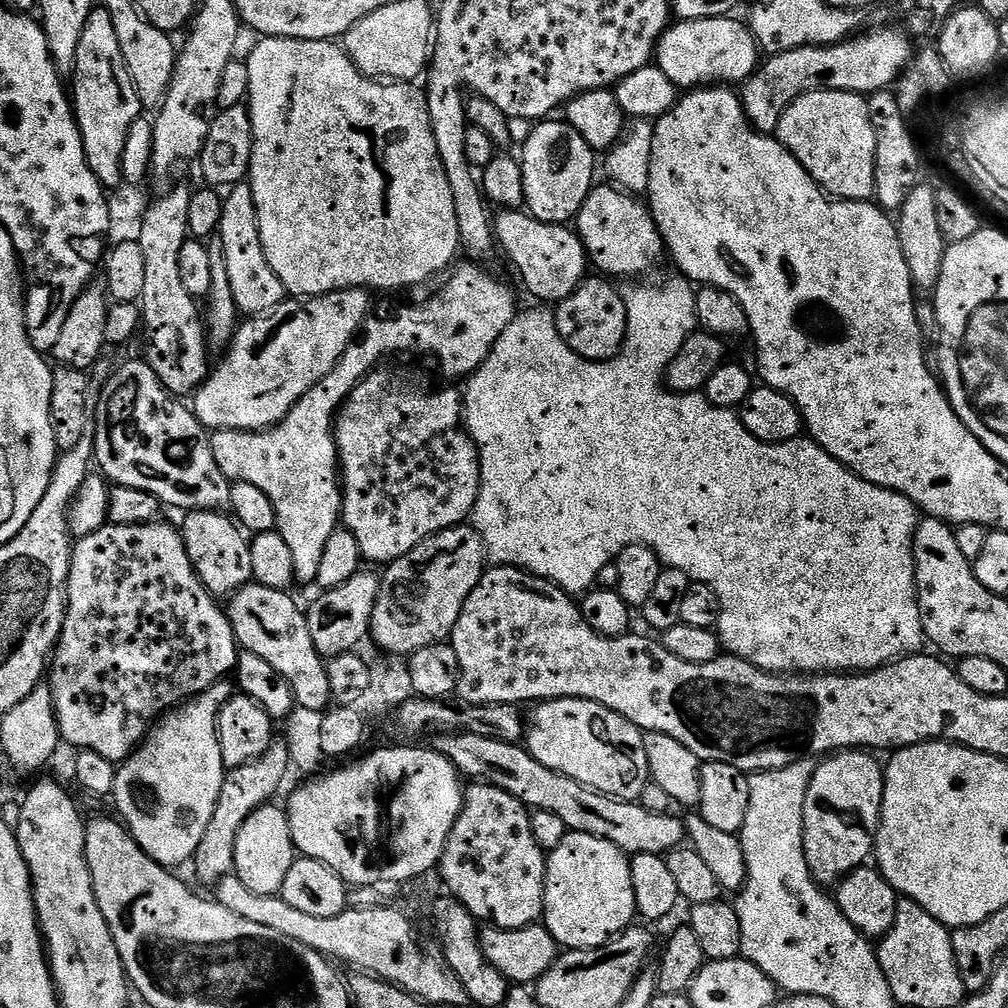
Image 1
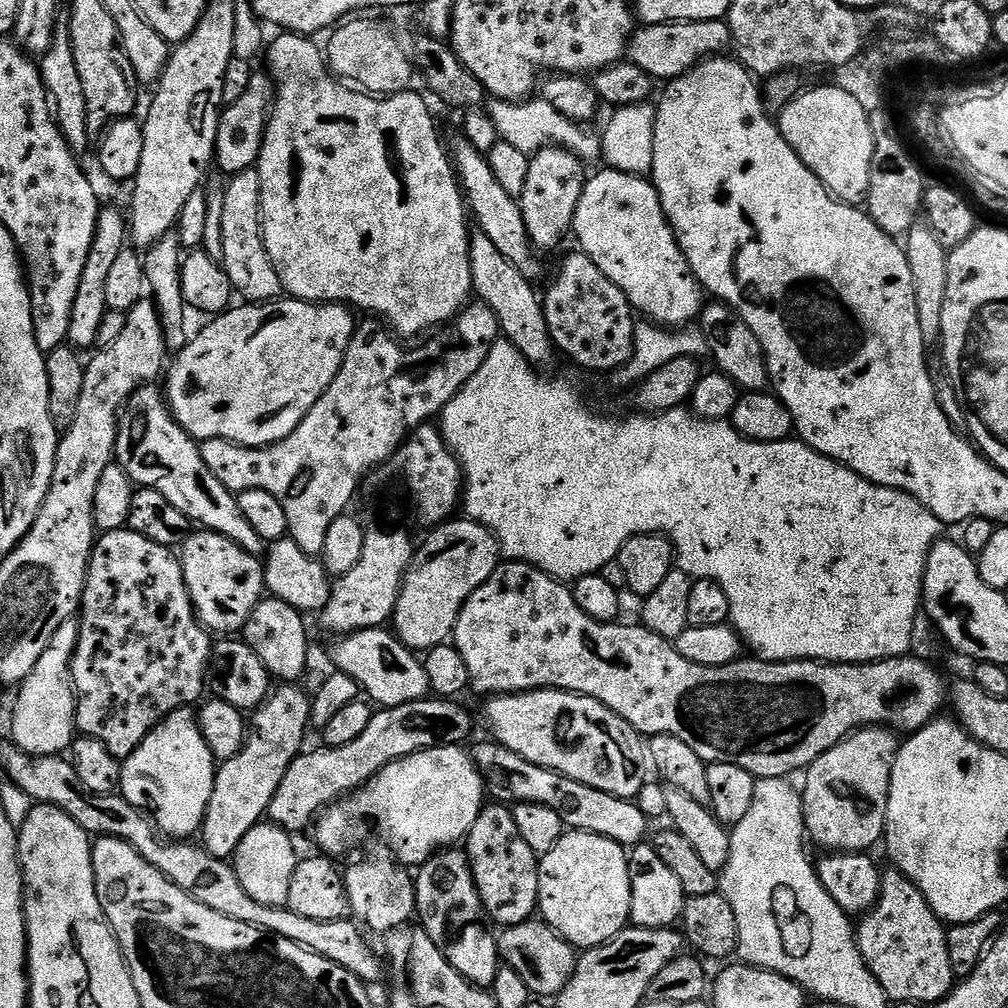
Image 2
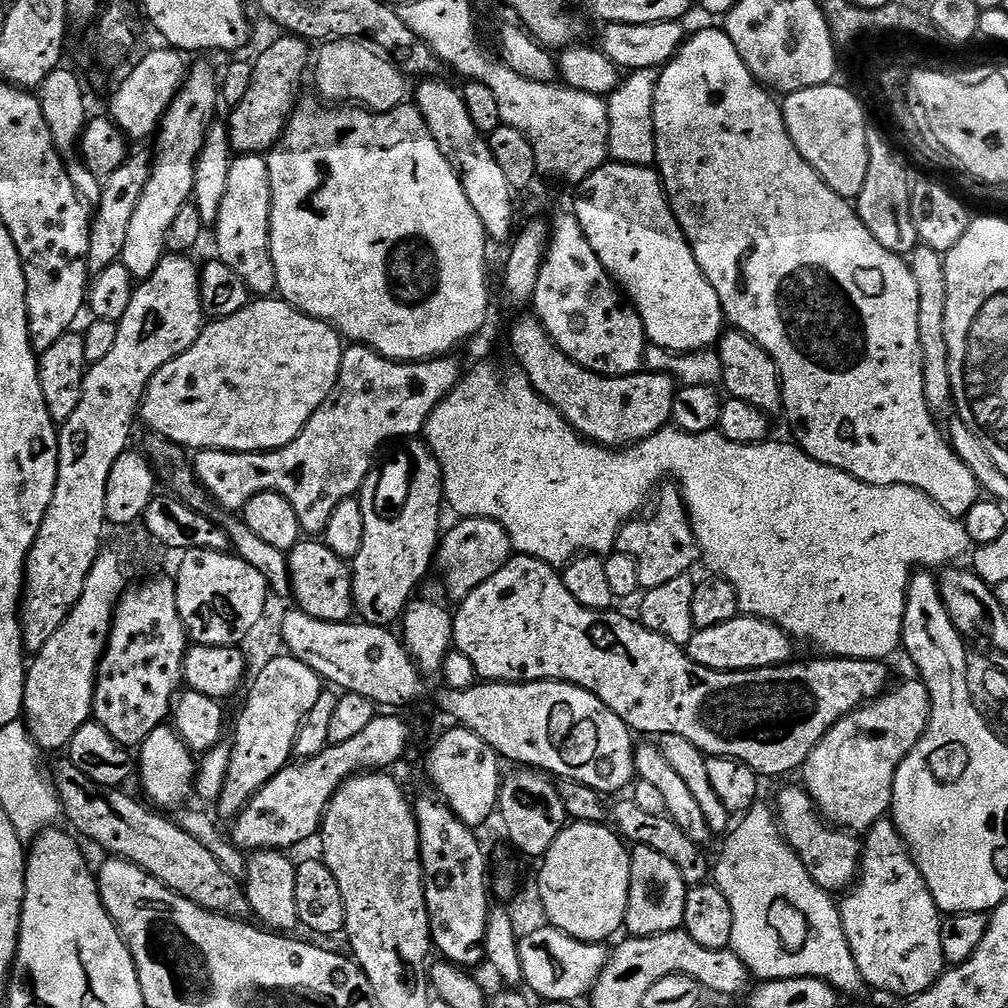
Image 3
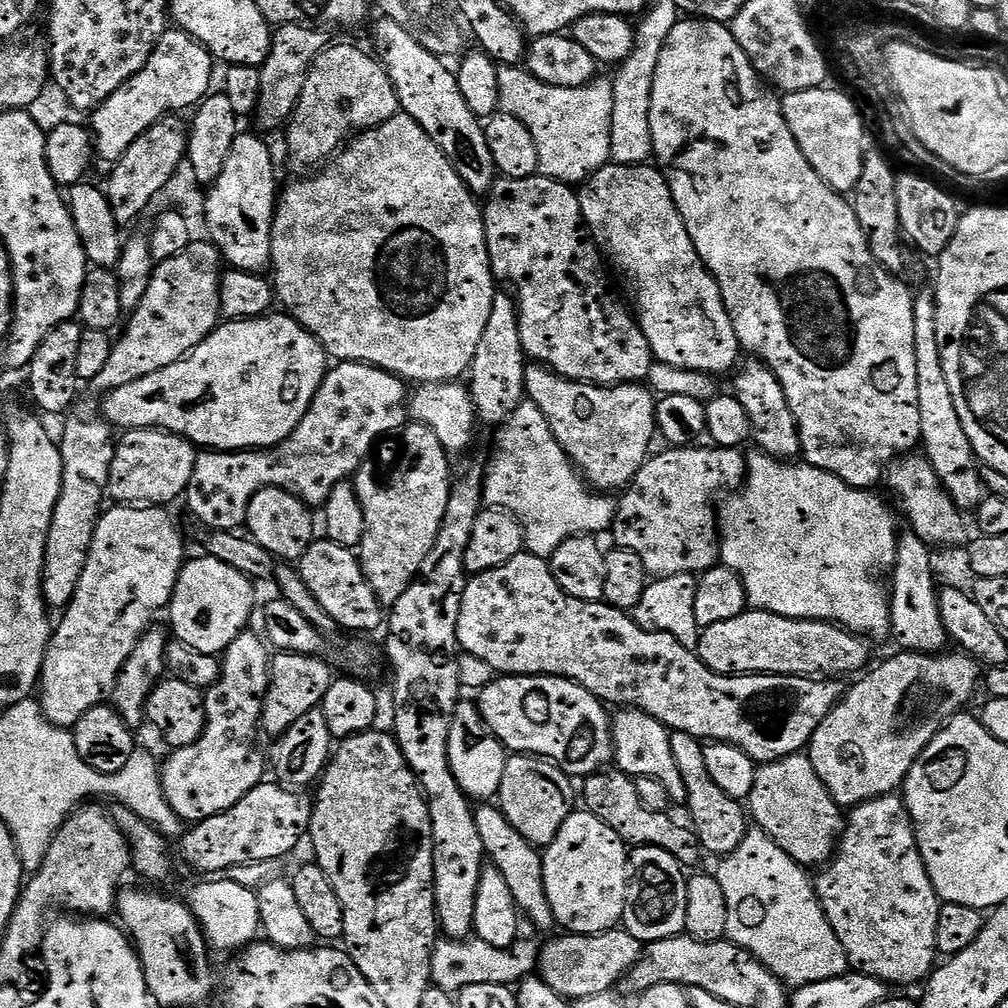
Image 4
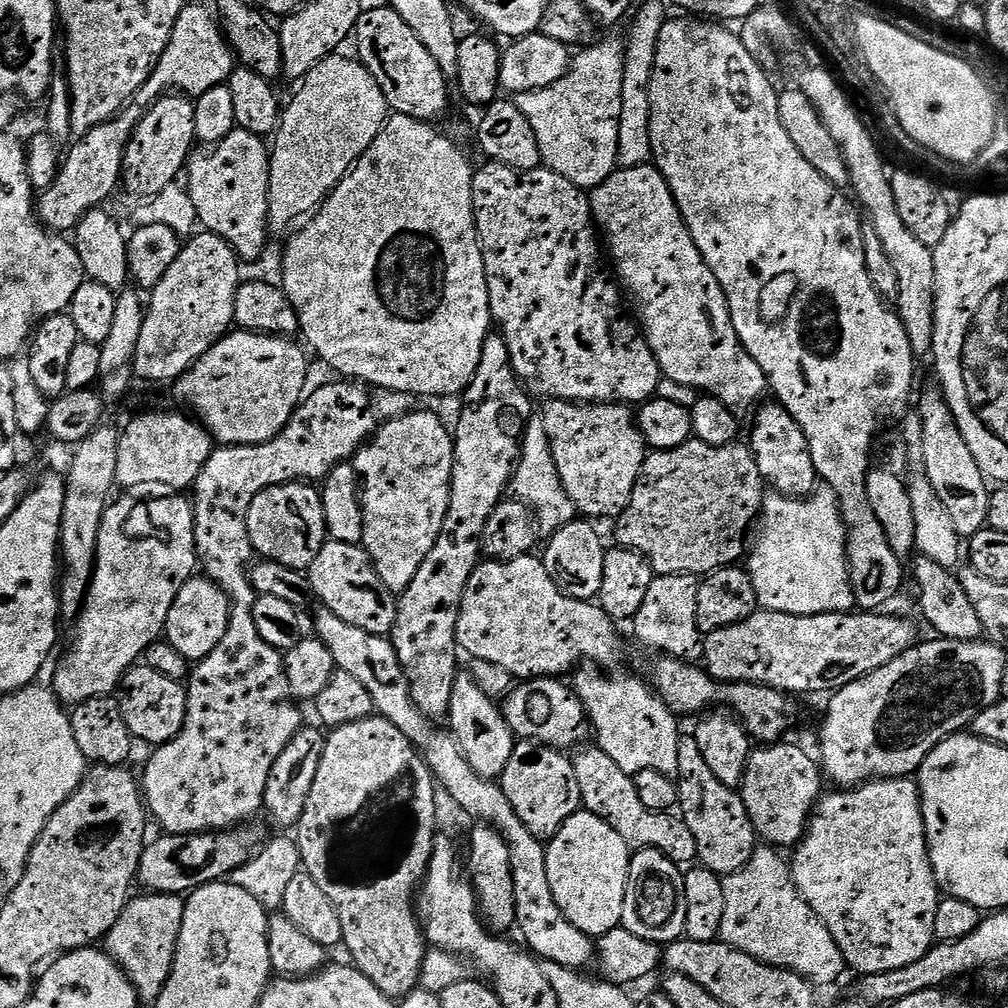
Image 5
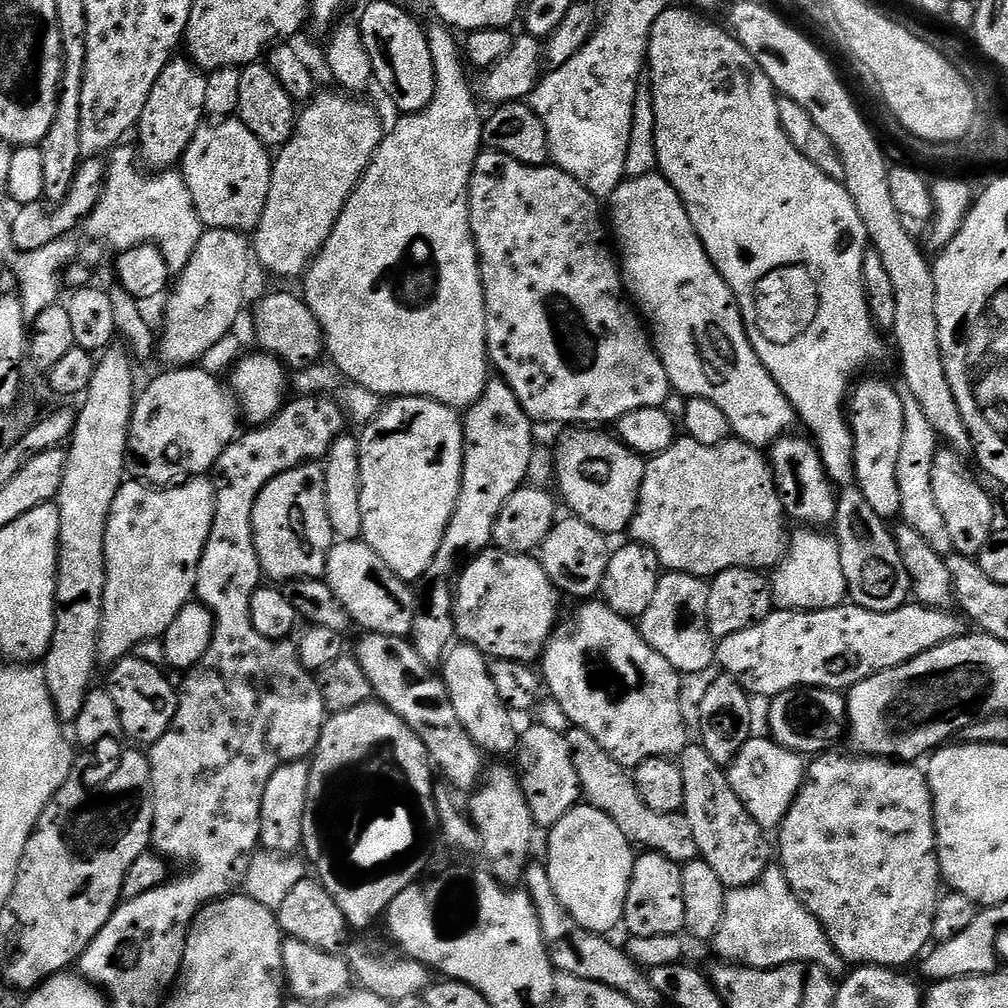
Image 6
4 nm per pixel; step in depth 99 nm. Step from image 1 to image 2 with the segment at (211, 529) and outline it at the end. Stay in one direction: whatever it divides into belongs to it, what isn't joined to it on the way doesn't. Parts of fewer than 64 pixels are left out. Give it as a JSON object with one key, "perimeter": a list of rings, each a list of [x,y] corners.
{"perimeter":[[[196,530],[189,534],[178,555],[192,608],[201,626],[212,634],[243,633],[250,614],[266,592],[261,557],[252,556],[242,550],[242,546],[230,542],[230,538],[207,530]]]}

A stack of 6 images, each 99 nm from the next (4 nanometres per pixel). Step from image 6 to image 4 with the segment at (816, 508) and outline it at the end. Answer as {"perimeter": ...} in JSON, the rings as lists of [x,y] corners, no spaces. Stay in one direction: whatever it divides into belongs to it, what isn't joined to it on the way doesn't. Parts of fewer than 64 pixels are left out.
{"perimeter":[[[755,358],[746,360],[735,369],[736,381],[733,382],[731,391],[738,402],[742,402],[742,410],[750,414],[751,443],[776,460],[795,461],[801,455],[800,435],[794,410],[790,410],[790,402],[786,402],[786,390],[782,390],[782,382],[778,382],[776,375],[764,363]]]}

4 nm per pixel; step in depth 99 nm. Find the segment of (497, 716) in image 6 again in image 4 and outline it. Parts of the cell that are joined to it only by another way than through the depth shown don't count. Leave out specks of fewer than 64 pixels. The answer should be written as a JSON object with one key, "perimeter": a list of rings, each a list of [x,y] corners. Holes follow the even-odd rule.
{"perimeter":[[[468,698],[456,705],[456,716],[452,719],[452,729],[448,739],[450,770],[458,778],[458,786],[473,802],[488,802],[499,797],[502,786],[502,770],[506,770],[509,753],[504,743],[486,726],[479,707]],[[480,800],[480,801],[479,801]]]}

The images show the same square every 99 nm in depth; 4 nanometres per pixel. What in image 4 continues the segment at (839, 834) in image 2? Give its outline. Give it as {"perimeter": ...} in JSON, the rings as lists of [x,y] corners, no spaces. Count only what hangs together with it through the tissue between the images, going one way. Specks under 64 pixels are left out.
{"perimeter":[[[900,650],[889,660],[884,660],[876,669],[865,671],[853,688],[849,687],[832,707],[830,714],[814,730],[806,755],[818,770],[818,778],[830,790],[834,802],[841,809],[851,810],[868,800],[893,795],[903,785],[914,762],[930,746],[930,742],[954,716],[961,715],[972,700],[982,680],[982,668],[971,656],[948,650],[943,654],[909,652]]]}

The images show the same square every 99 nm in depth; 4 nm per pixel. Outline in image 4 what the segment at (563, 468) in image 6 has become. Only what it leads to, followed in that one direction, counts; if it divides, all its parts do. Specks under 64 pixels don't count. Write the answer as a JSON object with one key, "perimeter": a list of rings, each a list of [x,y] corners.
{"perimeter":[[[535,362],[529,363],[524,370],[524,390],[527,399],[546,418],[554,438],[558,438],[558,446],[572,459],[576,471],[597,493],[616,494],[627,489],[632,479],[638,474],[645,460],[650,455],[648,447],[652,439],[657,439],[656,402],[657,397],[643,383],[639,384],[583,384],[577,380],[568,380],[559,376],[551,368]]]}

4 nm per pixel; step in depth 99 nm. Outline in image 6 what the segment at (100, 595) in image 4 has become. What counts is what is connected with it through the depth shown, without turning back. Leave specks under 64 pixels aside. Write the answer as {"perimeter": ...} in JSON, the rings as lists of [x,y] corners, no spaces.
{"perimeter":[[[207,475],[193,476],[187,482],[161,488],[143,482],[126,482],[118,490],[106,522],[106,590],[98,649],[101,665],[111,666],[133,655],[142,642],[160,640],[166,630],[170,630],[170,622],[178,618],[178,610],[193,599],[198,566],[214,522],[215,505],[216,485]]]}

